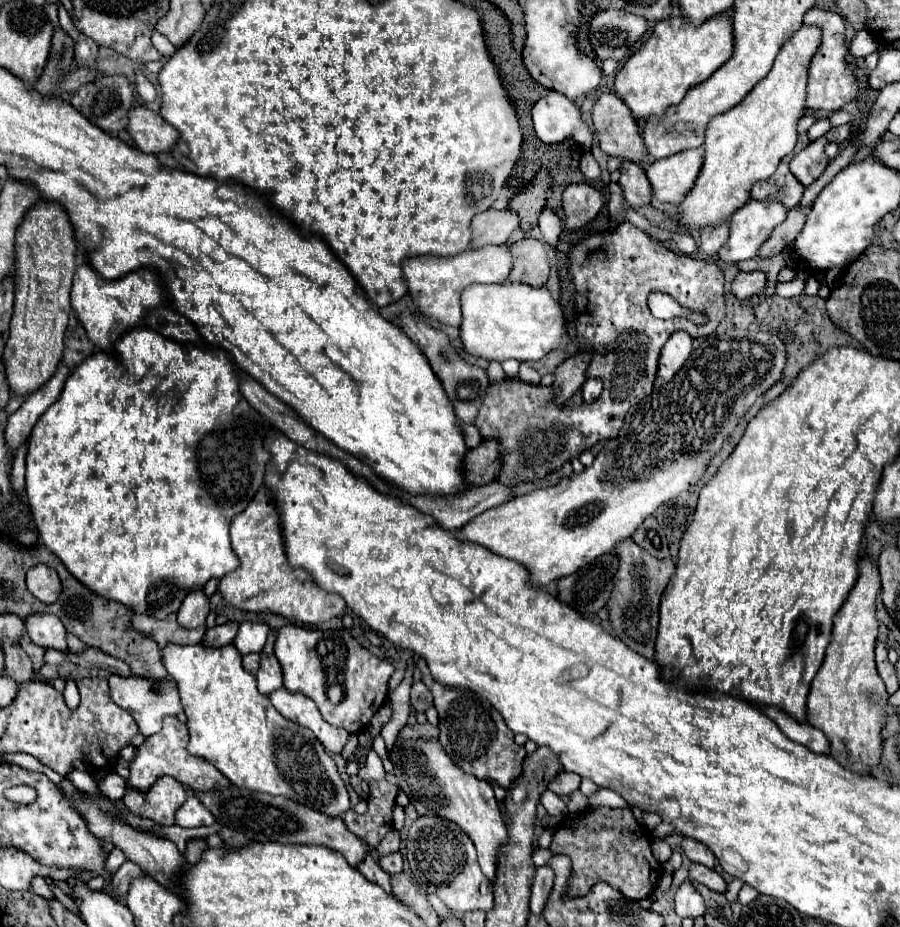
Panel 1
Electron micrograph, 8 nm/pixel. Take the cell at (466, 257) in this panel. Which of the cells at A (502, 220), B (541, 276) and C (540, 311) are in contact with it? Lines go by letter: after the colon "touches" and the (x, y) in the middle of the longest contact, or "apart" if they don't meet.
A: touches (488, 245)
B: touches (512, 261)
C: touches (466, 287)

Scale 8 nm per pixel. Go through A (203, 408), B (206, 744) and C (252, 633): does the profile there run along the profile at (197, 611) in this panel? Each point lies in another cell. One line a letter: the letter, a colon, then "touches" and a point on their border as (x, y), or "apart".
A: touches (185, 597)
B: apart
C: apart

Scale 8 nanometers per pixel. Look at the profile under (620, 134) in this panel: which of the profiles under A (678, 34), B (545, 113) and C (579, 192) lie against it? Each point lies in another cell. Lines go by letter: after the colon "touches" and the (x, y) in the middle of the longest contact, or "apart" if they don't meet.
A: touches (625, 105)
B: touches (592, 132)
C: apart

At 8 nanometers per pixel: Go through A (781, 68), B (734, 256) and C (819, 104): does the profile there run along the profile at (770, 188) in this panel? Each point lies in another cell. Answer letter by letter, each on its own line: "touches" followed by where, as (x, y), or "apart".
A: touches (763, 179)
B: touches (771, 200)
C: apart

